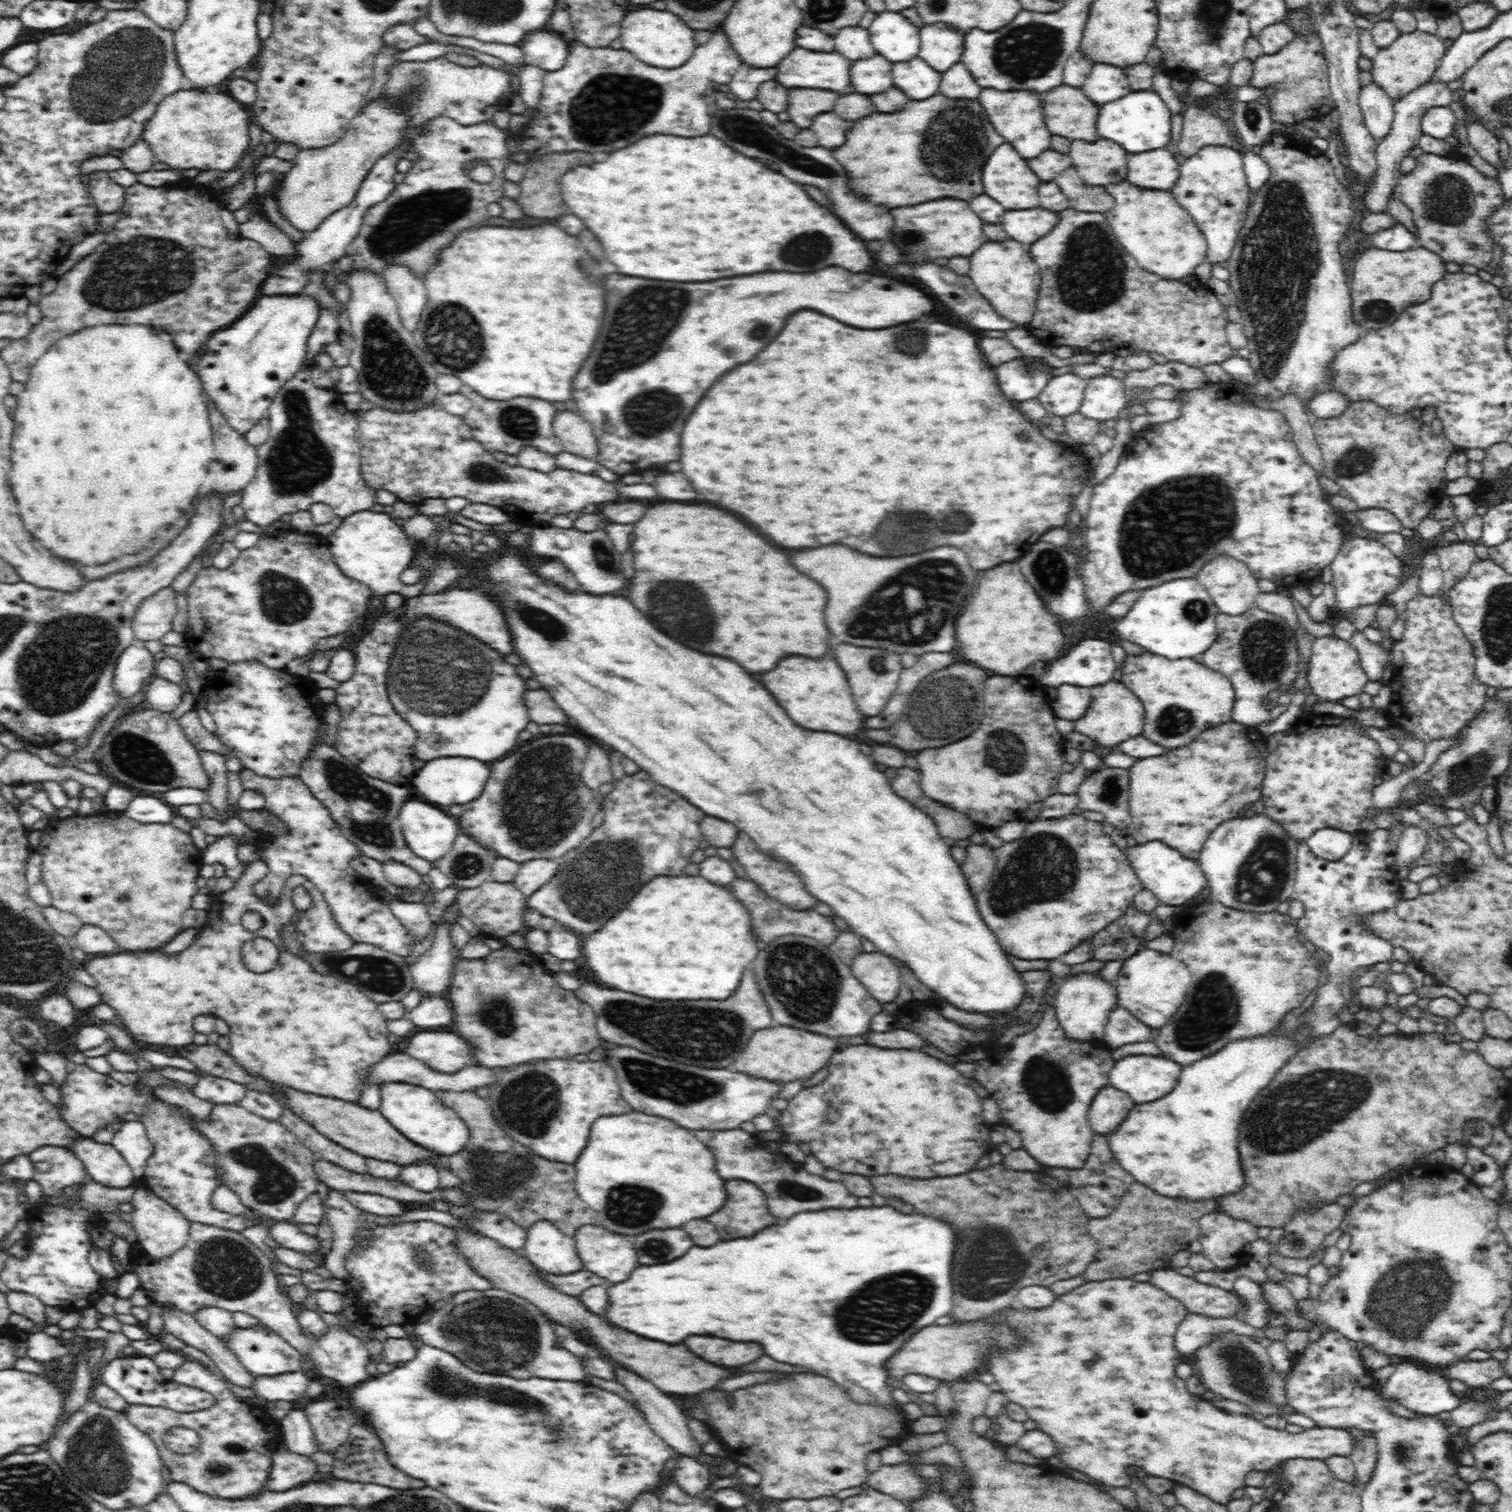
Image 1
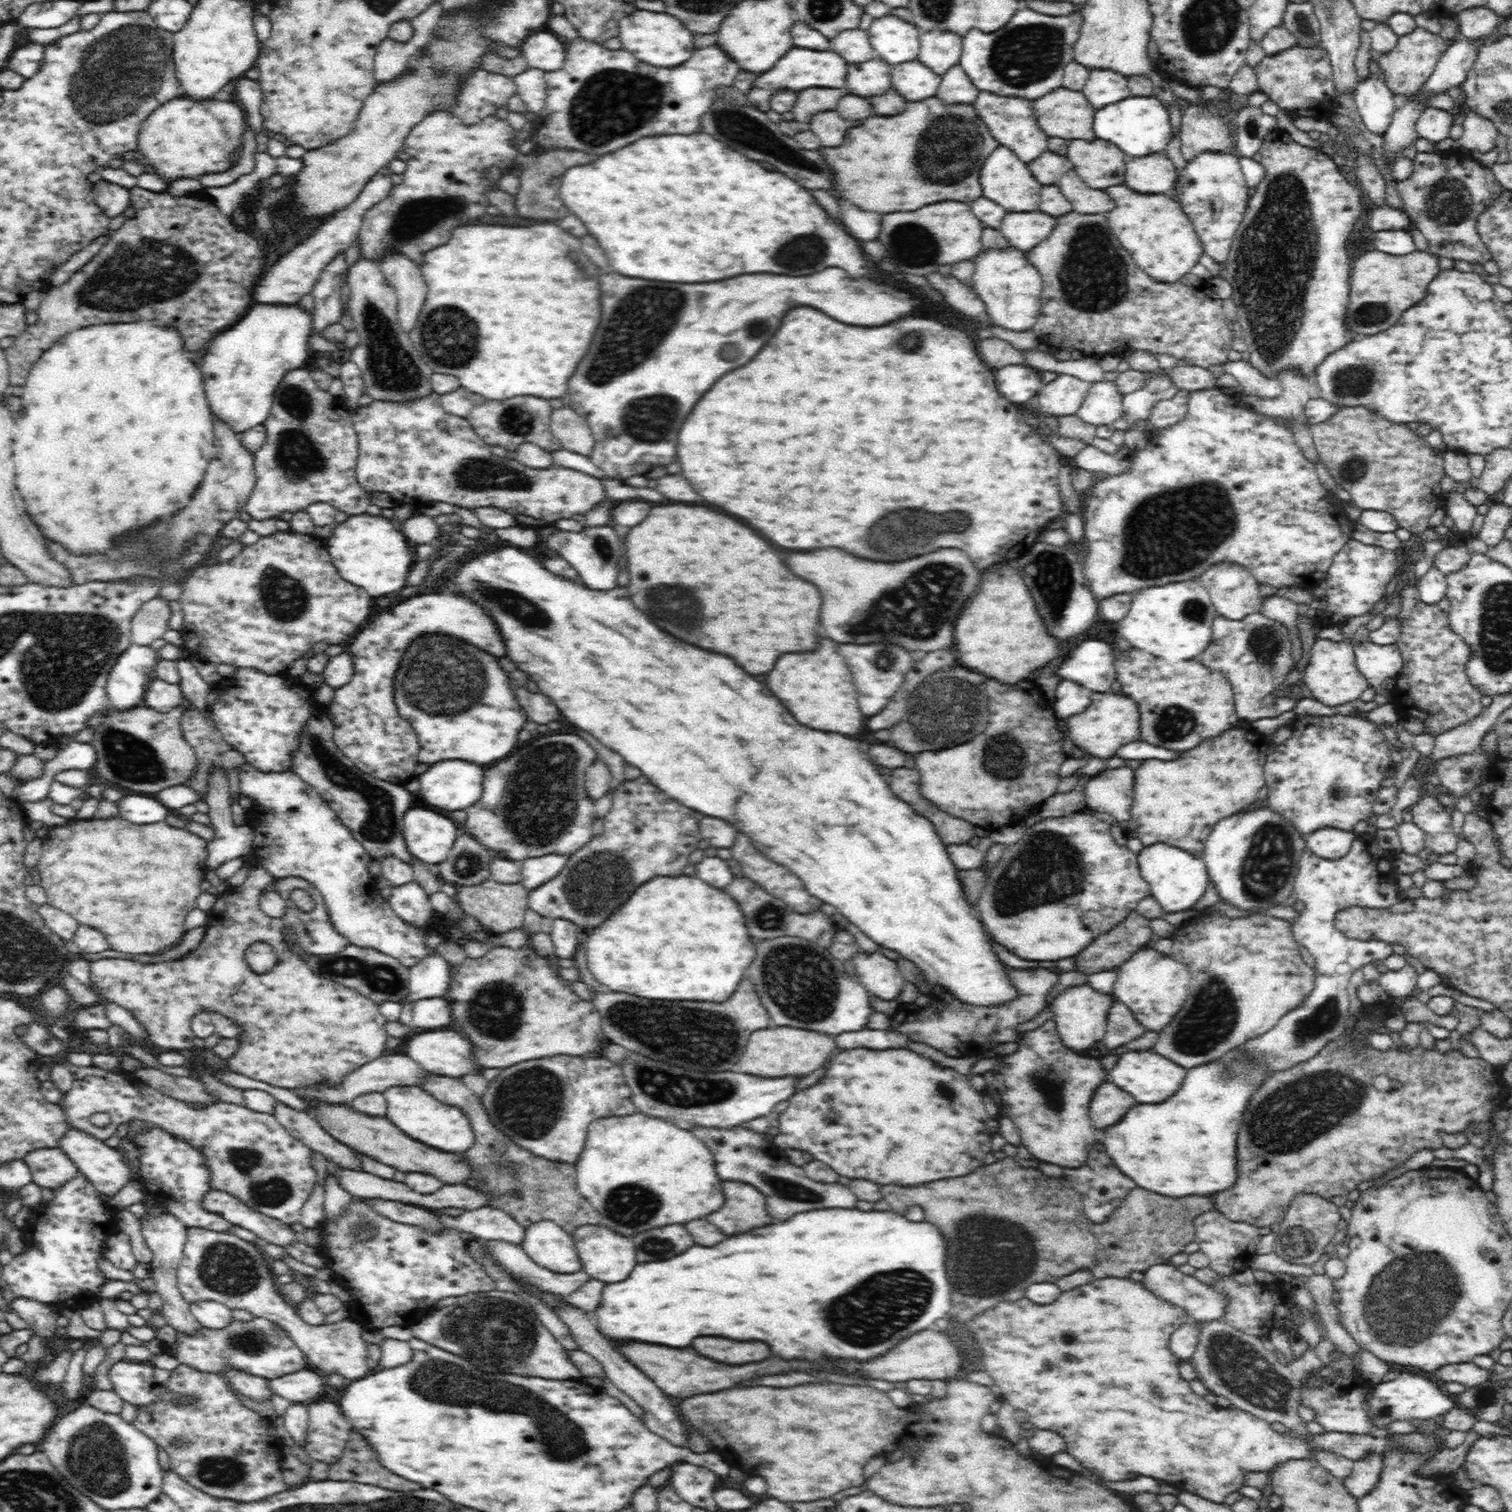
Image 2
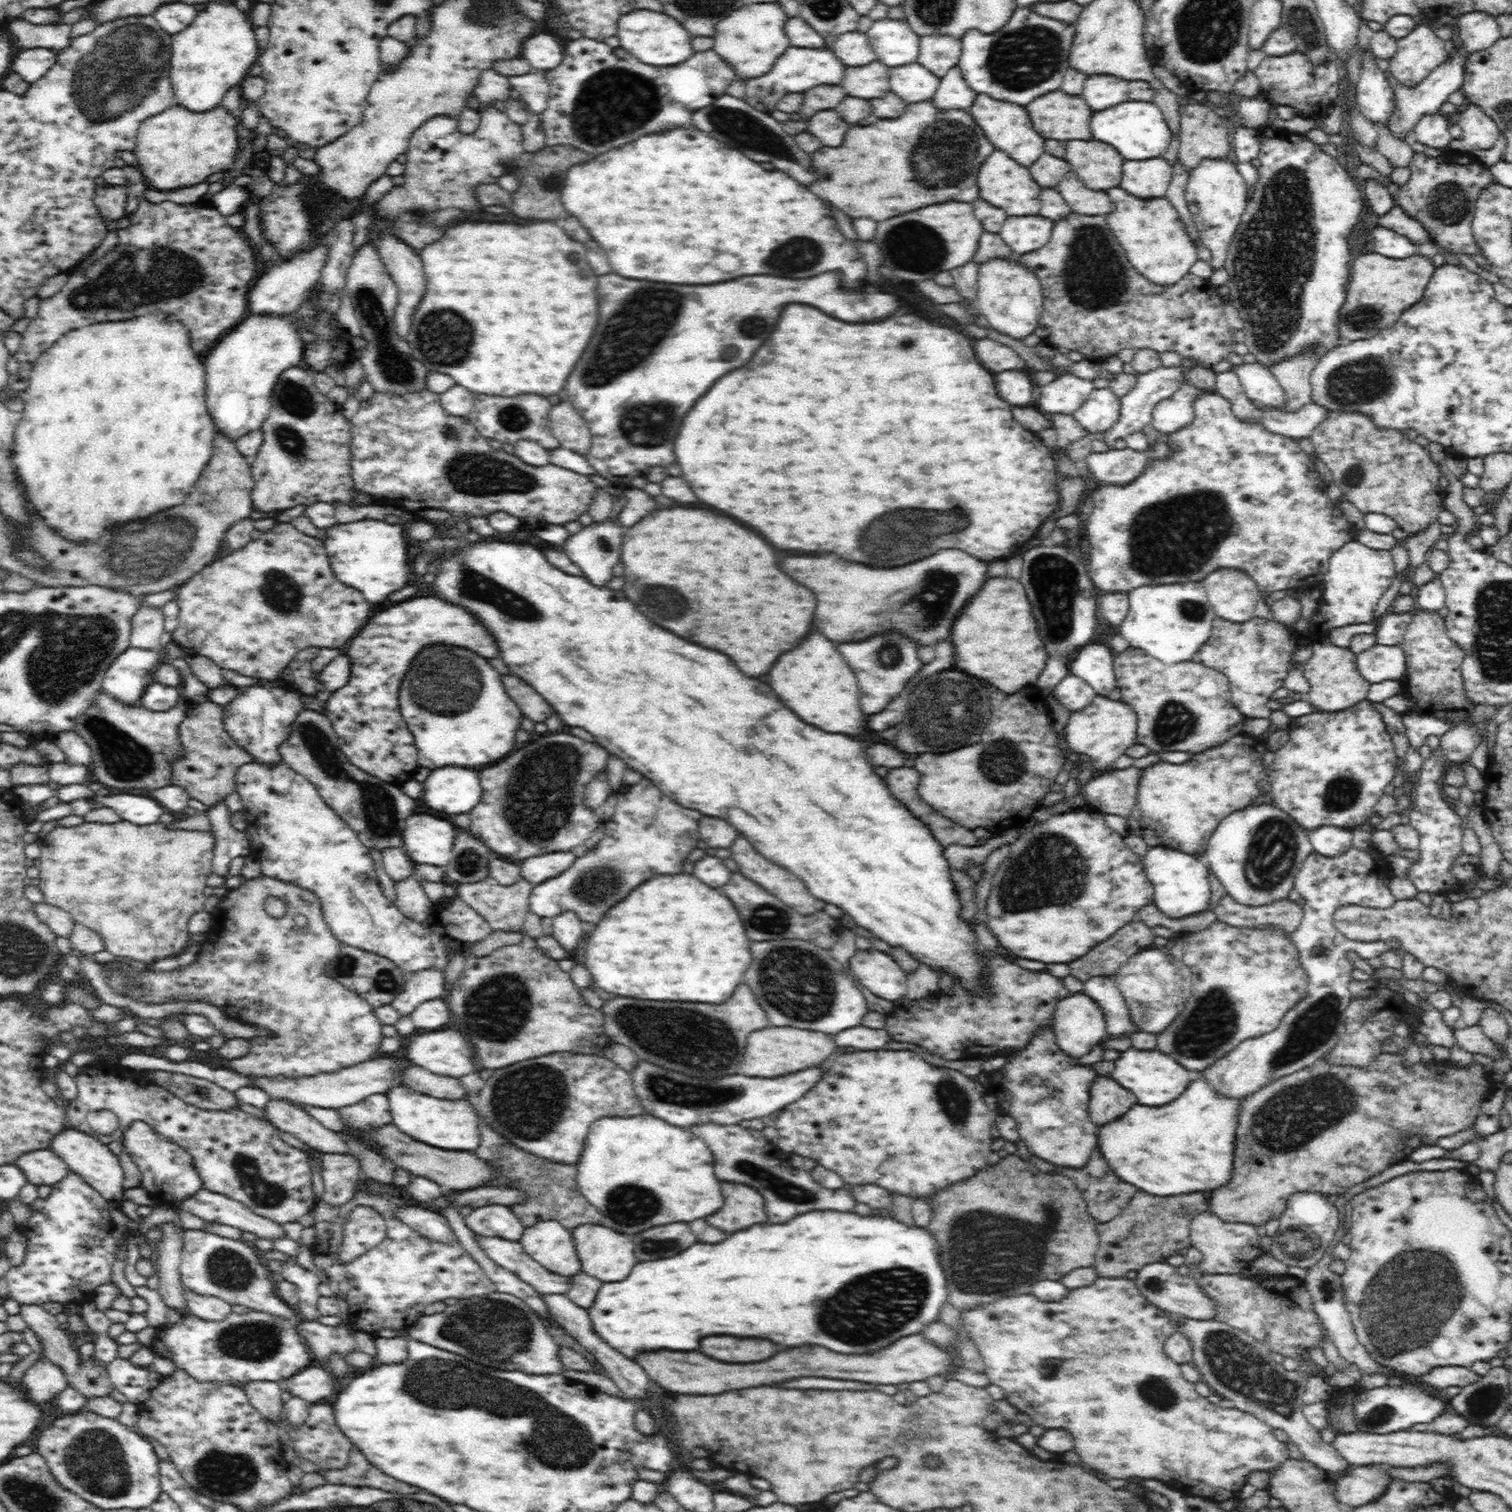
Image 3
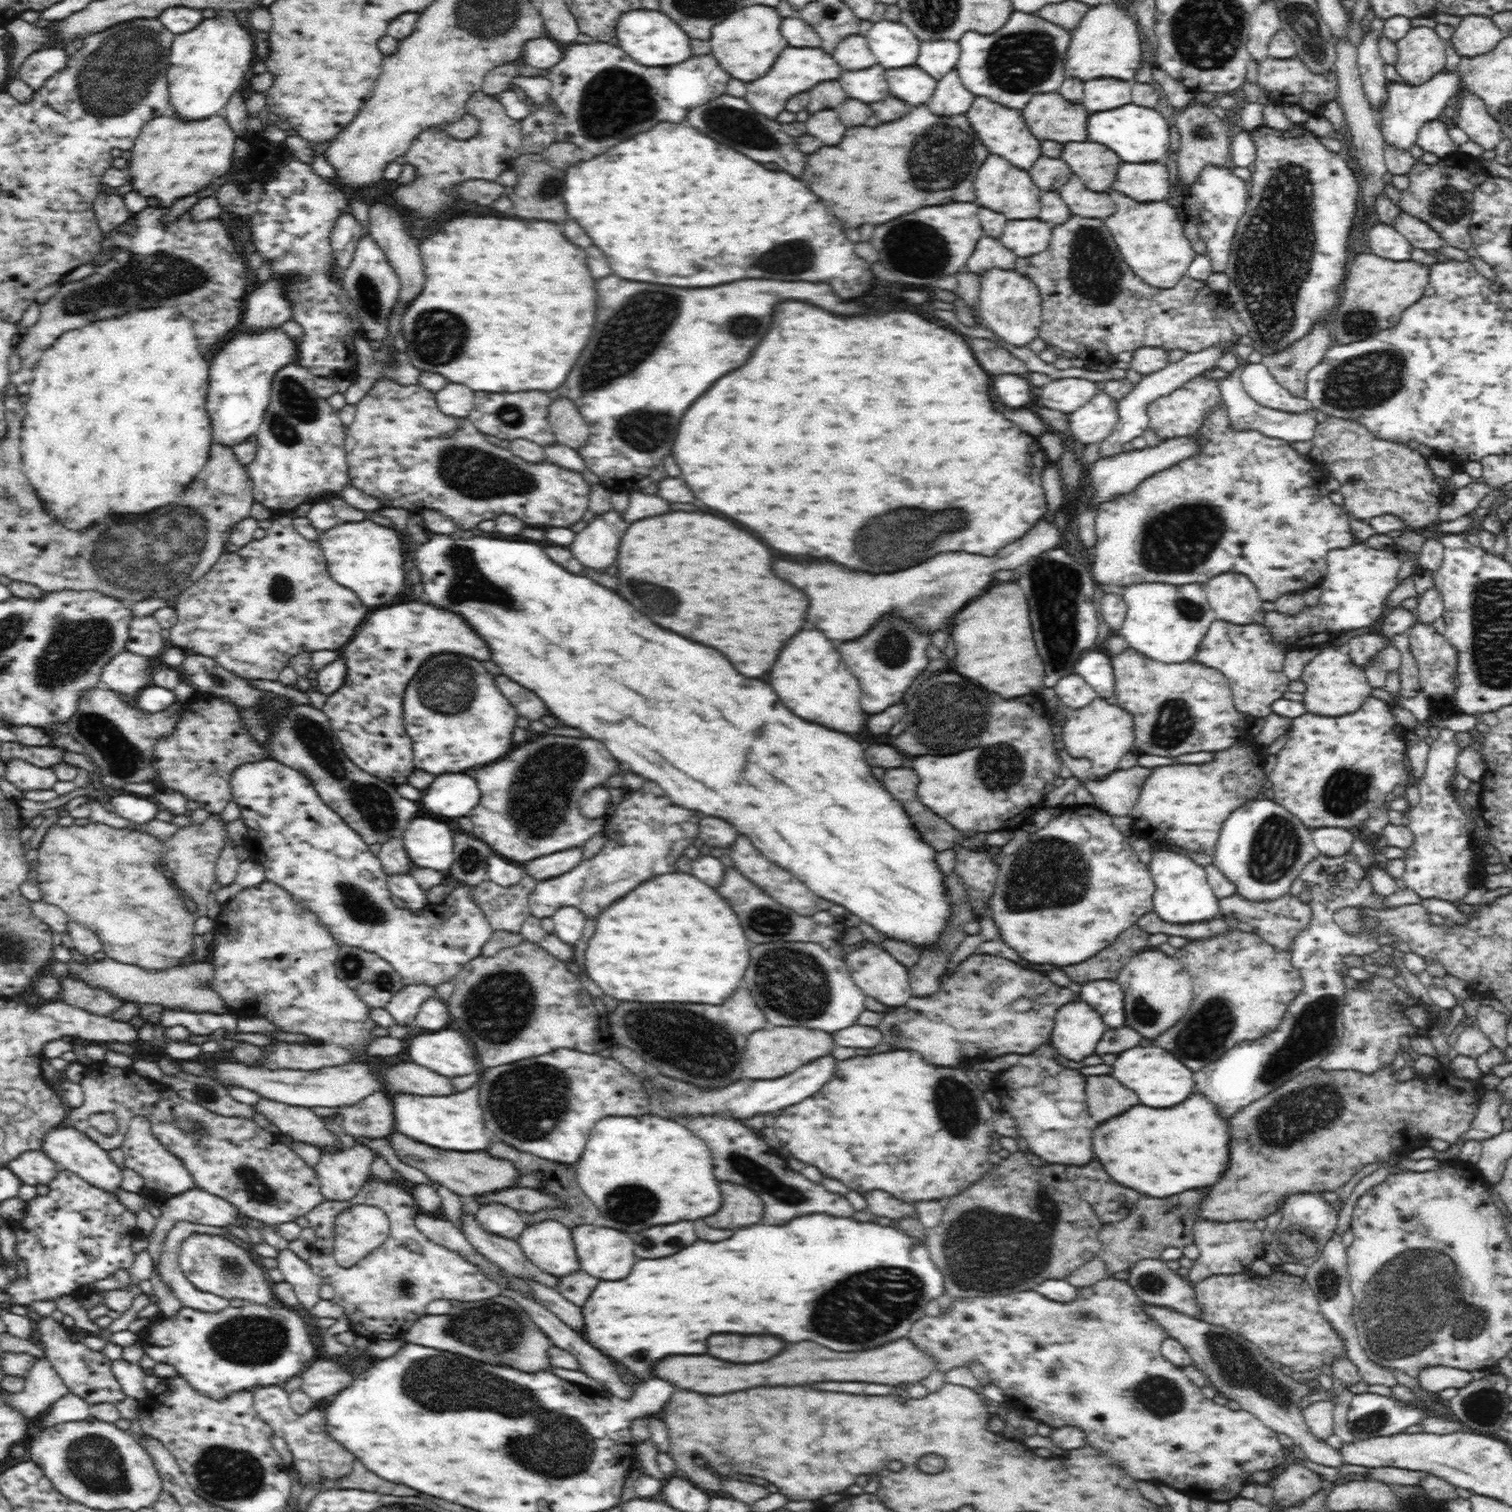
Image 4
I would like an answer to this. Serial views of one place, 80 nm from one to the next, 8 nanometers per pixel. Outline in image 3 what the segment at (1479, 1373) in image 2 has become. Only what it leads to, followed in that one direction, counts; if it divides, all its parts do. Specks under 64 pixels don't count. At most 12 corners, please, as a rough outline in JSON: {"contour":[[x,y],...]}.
{"contour":[[1443,1366],[1421,1378],[1428,1388],[1474,1384],[1480,1377],[1471,1368]]}

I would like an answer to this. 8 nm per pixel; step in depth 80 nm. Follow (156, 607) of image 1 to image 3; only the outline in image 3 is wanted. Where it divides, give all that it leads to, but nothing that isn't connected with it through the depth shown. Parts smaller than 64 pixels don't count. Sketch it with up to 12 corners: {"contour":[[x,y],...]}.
{"contour":[[144,605],[131,620],[130,646],[156,651],[162,608]]}

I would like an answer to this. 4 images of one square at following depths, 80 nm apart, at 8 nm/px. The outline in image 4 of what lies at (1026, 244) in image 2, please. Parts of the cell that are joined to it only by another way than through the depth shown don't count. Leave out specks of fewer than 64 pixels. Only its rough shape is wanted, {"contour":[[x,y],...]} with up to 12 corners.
{"contour":[[1008,222],[1000,240],[1018,259],[1050,248],[1050,226]]}

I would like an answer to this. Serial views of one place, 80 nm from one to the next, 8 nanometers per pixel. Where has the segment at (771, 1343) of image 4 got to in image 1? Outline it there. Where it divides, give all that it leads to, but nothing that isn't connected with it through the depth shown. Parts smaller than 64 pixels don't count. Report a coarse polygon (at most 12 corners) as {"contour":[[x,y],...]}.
{"contour":[[690,1336],[686,1346],[714,1364],[742,1366],[764,1356],[760,1344]]}

